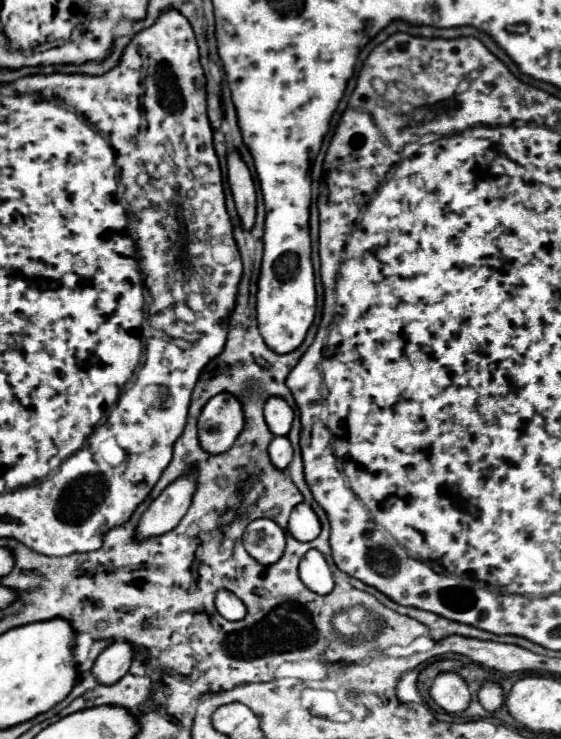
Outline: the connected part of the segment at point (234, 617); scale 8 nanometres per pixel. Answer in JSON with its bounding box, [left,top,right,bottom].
[215,591,247,621]

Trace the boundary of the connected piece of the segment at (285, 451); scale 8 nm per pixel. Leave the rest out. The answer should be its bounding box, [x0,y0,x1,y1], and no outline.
[269,437,293,469]

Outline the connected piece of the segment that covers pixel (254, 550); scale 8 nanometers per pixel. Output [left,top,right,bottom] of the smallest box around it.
[243,519,285,565]

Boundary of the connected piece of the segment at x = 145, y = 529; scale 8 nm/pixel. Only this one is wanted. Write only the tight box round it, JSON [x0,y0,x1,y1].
[137,471,197,539]

